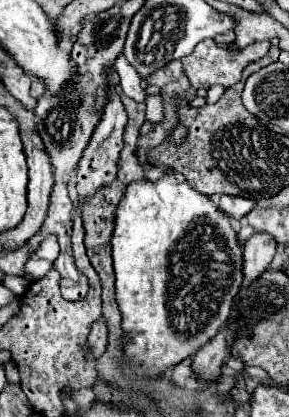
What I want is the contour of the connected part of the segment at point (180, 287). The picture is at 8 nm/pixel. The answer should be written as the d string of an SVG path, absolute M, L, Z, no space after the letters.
M165 171L157 181L139 179L127 185L117 205L111 247L117 275L115 297L123 315L121 327L127 341L125 359L131 371L155 377L189 355L195 355L227 323L243 283L243 245L229 221L231 217L211 197L197 193L185 179L177 179L171 171Z

